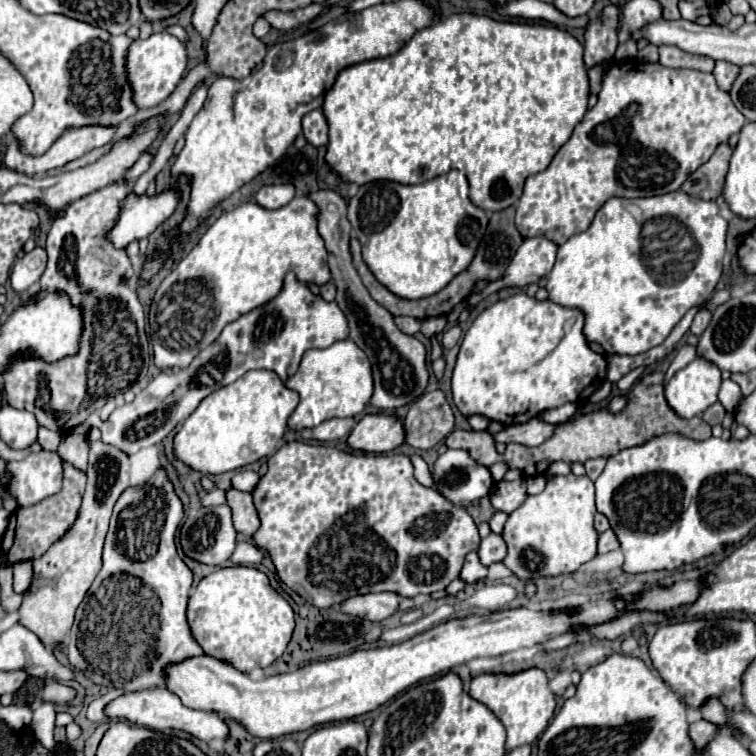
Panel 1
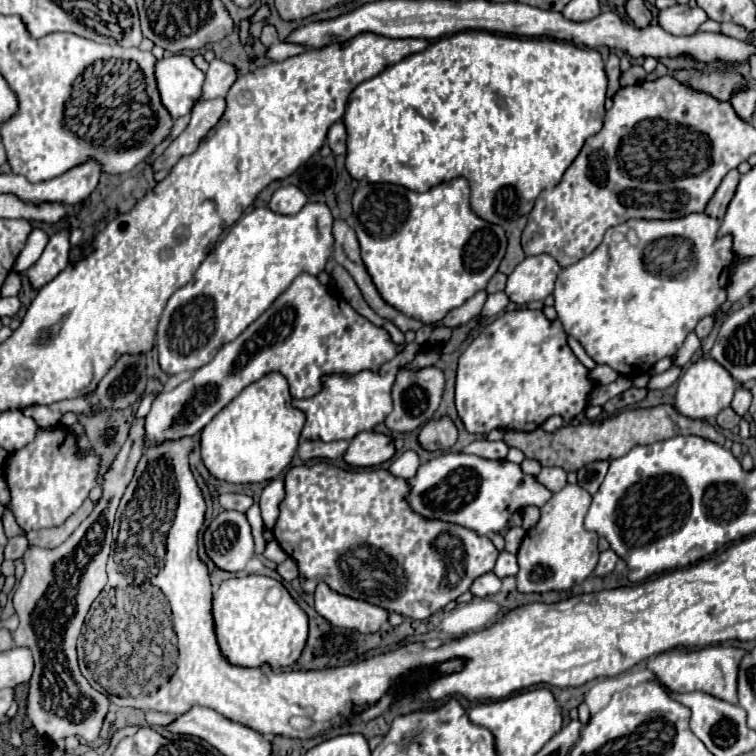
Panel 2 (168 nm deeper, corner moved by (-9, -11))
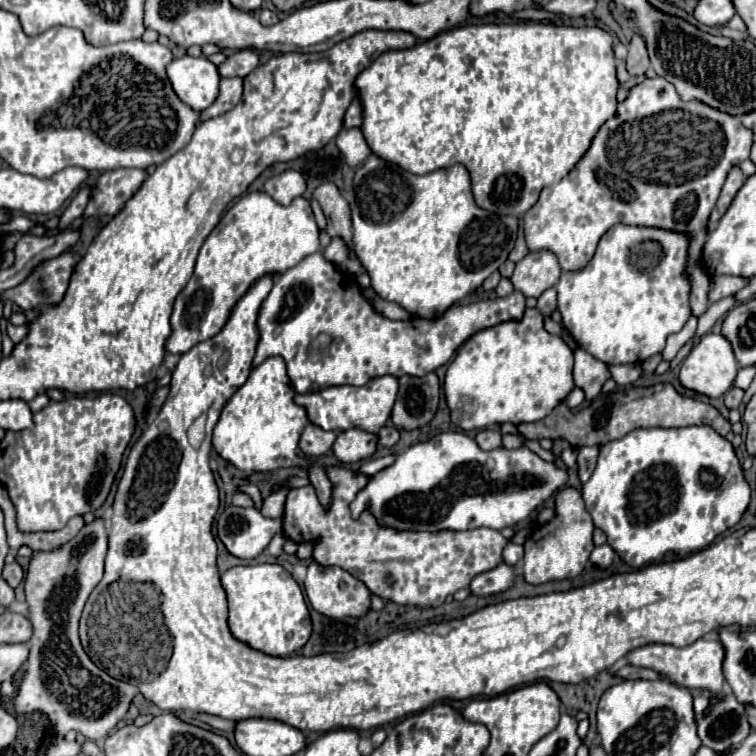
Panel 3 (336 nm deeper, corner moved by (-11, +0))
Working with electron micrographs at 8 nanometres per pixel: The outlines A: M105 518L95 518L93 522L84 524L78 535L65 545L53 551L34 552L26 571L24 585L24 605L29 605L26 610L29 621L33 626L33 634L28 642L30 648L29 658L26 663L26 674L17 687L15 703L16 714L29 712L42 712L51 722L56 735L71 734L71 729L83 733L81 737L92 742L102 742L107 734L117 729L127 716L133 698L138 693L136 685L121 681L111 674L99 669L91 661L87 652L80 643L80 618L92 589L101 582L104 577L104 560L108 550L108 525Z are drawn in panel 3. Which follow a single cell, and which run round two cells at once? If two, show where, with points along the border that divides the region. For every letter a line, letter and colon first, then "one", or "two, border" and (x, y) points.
A: one

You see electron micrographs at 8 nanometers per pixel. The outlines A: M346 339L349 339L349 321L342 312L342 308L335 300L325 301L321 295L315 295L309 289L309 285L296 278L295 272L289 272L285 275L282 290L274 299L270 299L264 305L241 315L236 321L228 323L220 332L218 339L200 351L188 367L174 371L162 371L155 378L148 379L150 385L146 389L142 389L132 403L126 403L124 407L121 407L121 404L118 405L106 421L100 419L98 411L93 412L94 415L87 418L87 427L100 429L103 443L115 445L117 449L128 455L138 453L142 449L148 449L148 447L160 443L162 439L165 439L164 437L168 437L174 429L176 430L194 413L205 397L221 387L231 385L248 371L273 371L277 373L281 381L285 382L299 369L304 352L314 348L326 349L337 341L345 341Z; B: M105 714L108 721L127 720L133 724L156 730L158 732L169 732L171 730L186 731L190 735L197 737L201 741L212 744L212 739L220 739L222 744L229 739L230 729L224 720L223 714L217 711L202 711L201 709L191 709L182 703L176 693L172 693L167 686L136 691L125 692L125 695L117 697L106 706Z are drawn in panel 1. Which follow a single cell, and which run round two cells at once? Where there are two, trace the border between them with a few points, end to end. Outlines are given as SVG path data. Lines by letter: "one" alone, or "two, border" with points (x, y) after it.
A: one
B: one

